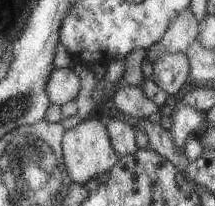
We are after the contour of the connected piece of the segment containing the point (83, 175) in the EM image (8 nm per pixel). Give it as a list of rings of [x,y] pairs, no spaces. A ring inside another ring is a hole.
[[[84,118],[79,124],[65,131],[62,140],[62,154],[65,168],[67,168],[72,182],[83,185],[100,174],[109,172],[117,164],[120,157],[113,150],[106,126],[97,118]]]

